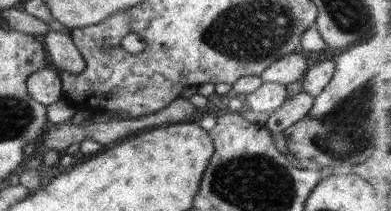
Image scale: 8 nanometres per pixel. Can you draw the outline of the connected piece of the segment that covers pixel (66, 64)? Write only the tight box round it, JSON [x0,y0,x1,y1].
[44,30,86,74]

